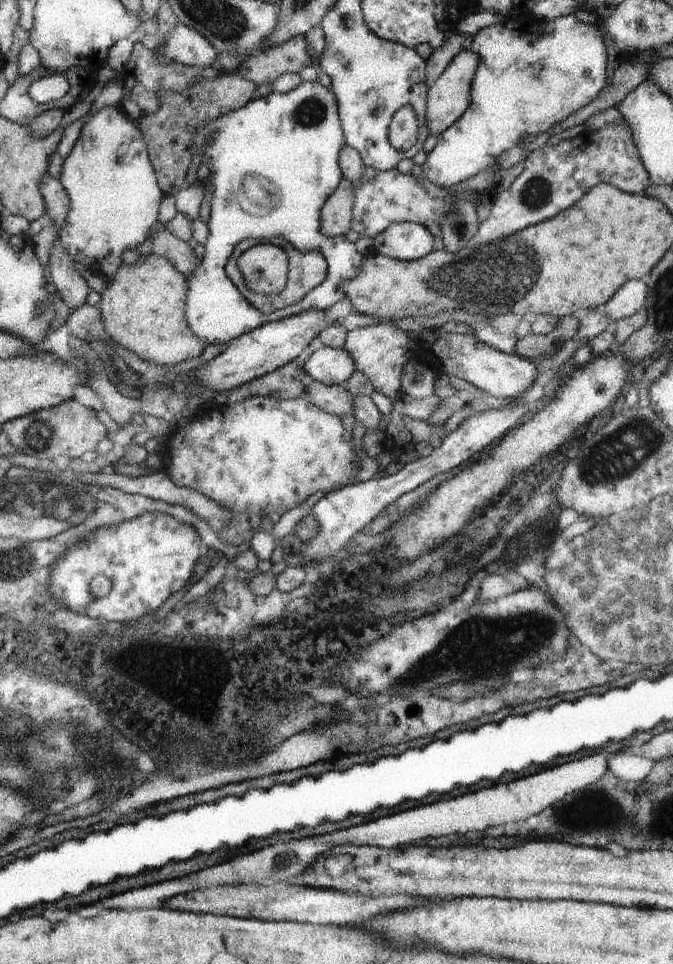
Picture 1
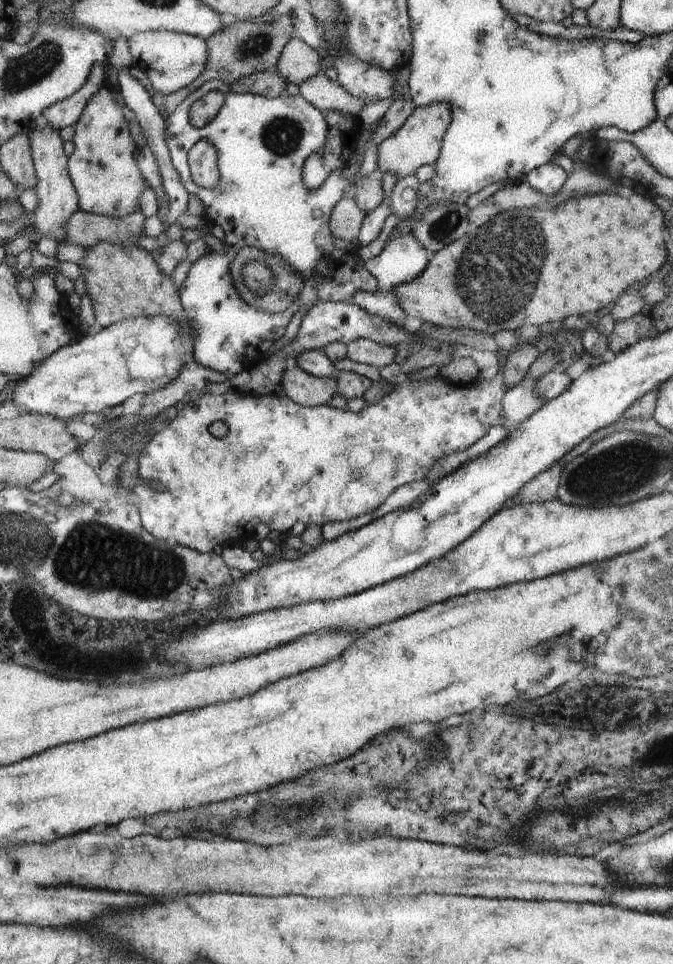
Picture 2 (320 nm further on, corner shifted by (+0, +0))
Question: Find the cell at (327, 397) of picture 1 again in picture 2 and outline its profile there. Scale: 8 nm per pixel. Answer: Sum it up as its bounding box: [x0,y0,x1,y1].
[281,365,337,407]

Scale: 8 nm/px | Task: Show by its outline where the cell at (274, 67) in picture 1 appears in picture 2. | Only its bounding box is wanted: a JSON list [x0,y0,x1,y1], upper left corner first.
[276,38,325,85]

